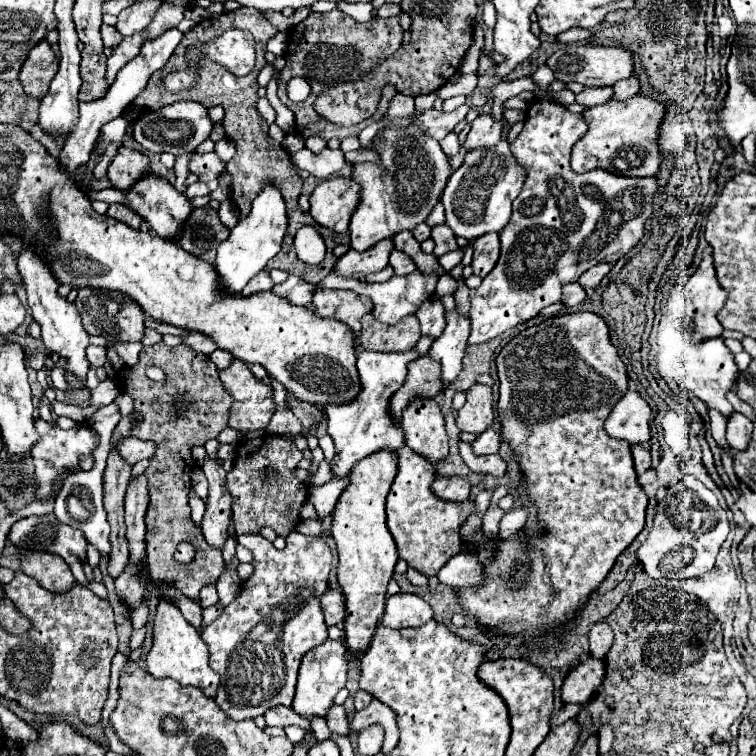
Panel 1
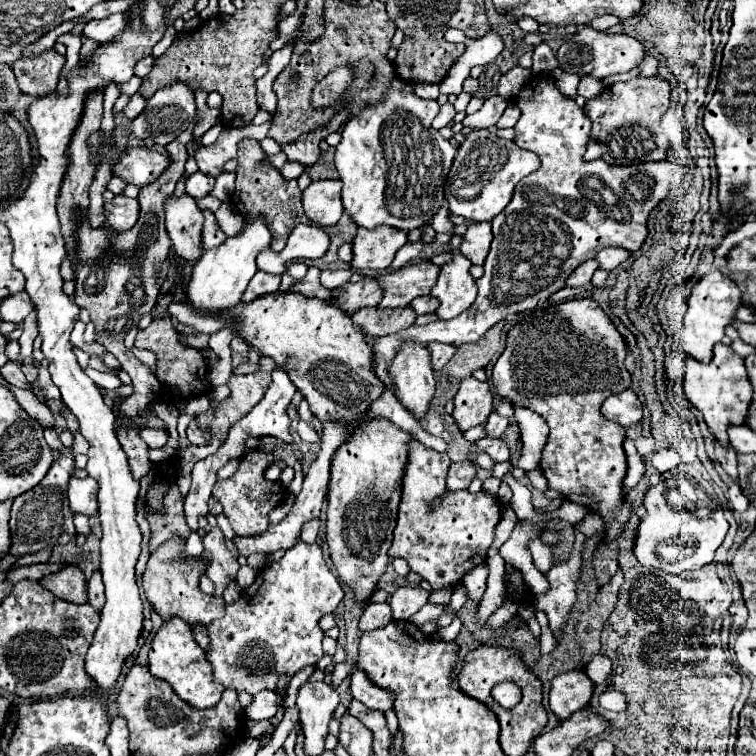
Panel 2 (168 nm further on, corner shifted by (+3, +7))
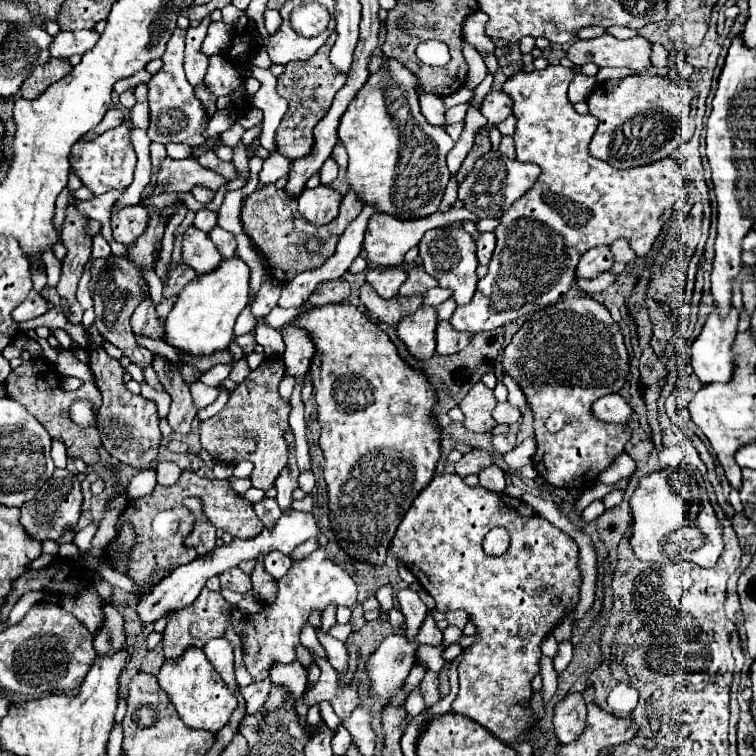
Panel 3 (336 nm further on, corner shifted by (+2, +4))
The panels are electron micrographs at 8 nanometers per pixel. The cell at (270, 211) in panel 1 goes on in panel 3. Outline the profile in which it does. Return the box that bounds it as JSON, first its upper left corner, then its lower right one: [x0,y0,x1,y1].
[164,256,250,356]

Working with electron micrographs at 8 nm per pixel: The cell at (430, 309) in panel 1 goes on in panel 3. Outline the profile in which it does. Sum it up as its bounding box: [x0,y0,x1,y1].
[424,286,452,306]

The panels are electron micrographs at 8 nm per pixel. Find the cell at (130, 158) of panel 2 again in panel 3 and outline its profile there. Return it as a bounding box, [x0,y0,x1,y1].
[156,158,228,192]

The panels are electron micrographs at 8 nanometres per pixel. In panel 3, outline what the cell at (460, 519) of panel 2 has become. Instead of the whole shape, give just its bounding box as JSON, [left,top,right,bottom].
[392,474,582,742]

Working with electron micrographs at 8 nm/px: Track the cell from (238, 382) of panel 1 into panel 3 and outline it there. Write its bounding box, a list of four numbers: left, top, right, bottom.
[200,356,292,490]

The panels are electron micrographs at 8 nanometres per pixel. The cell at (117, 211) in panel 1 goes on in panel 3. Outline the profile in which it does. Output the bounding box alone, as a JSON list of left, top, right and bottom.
[112,206,148,246]

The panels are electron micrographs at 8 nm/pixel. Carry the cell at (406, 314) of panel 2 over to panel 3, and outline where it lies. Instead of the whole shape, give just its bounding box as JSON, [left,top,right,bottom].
[360,284,422,324]

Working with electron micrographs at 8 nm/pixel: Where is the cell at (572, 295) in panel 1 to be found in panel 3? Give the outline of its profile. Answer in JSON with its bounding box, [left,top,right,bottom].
[576,246,614,278]

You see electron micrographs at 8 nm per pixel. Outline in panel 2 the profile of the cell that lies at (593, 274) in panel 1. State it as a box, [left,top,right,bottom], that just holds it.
[595,247,629,271]

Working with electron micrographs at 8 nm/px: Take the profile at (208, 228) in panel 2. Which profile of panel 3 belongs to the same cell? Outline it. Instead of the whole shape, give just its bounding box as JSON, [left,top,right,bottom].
[208,226,236,258]

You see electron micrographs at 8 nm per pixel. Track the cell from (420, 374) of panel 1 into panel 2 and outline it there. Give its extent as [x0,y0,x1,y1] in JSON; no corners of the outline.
[427,343,455,371]

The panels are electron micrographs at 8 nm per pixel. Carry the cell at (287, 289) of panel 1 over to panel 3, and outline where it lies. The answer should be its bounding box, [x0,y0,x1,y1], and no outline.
[310,278,350,306]

